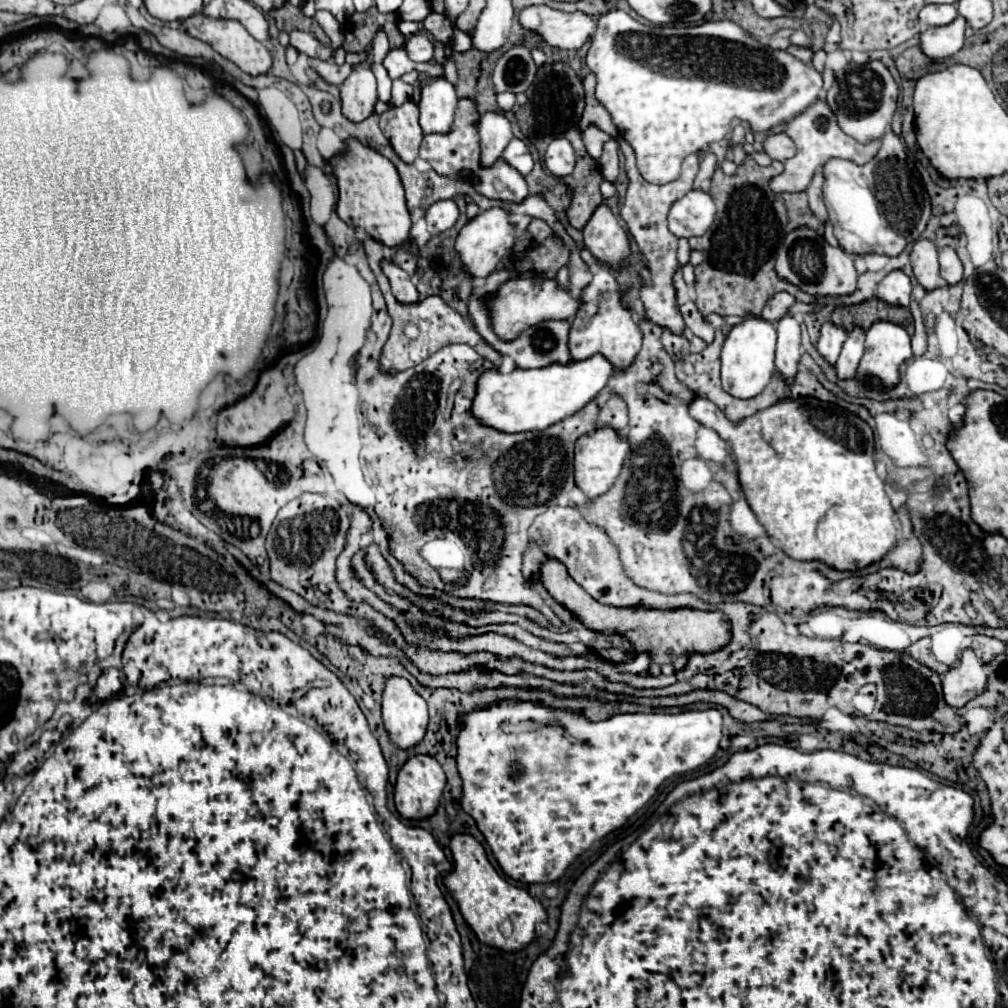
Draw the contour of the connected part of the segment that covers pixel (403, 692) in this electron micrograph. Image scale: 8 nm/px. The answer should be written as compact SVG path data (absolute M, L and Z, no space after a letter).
M390 678L382 696L382 718L390 740L402 748L422 742L428 726L428 706L406 678Z

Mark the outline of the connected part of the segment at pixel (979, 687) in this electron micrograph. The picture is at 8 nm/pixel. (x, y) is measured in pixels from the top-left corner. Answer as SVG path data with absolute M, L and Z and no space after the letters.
M972 650L962 654L960 666L942 674L942 688L944 698L952 708L962 708L972 698L980 696L986 688L988 676L984 672L982 660Z

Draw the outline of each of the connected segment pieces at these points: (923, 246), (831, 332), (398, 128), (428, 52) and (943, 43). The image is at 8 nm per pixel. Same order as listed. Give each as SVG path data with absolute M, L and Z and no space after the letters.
M918 240L910 252L914 278L924 290L934 290L944 284L940 276L938 250L930 240Z
M826 322L820 330L820 340L818 340L818 352L826 358L828 364L836 364L838 354L842 350L842 344L846 340L846 332L842 332L842 328L834 326L832 322Z
M412 100L398 108L390 106L390 110L380 114L380 130L406 164L418 158L422 130L418 128L418 106Z
M422 34L410 36L406 40L406 44L404 44L404 50L408 52L410 60L414 60L414 62L428 62L428 60L432 60L432 52L434 52L432 42L426 36L422 36Z
M958 16L954 22L920 32L920 48L932 62L944 62L954 56L964 44L966 20Z

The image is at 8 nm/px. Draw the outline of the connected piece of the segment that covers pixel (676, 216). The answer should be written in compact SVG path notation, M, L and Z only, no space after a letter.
M692 190L674 204L668 216L670 232L676 238L692 238L708 232L716 216L716 206L704 190Z

